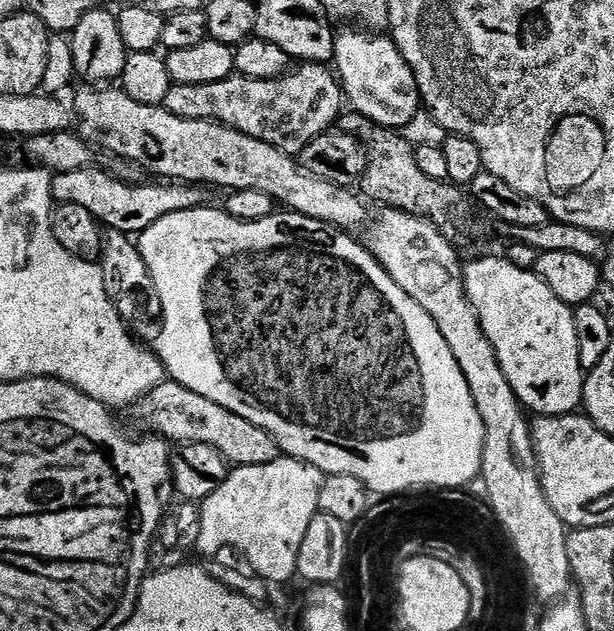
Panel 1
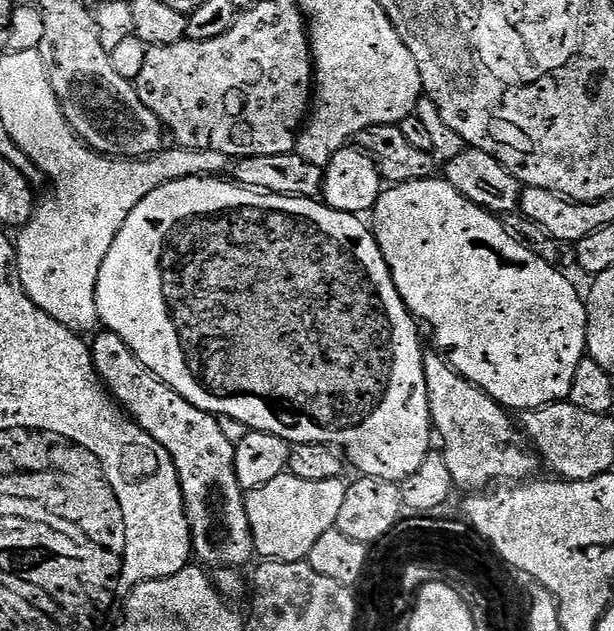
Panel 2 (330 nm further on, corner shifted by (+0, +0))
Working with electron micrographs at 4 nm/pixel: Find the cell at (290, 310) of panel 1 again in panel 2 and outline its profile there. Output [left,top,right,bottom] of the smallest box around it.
[96,176,434,482]

